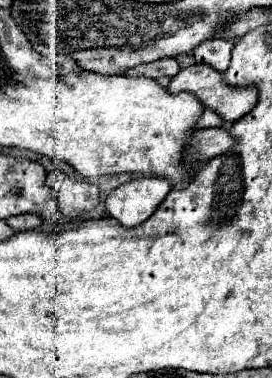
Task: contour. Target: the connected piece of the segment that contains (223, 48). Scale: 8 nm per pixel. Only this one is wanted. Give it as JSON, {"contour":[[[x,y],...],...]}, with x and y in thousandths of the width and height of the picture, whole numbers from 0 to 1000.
{"contour":[[[757,106],[713,127],[713,153],[728,169],[765,169],[801,190],[824,190],[846,175],[846,138],[860,111],[831,106]]]}

